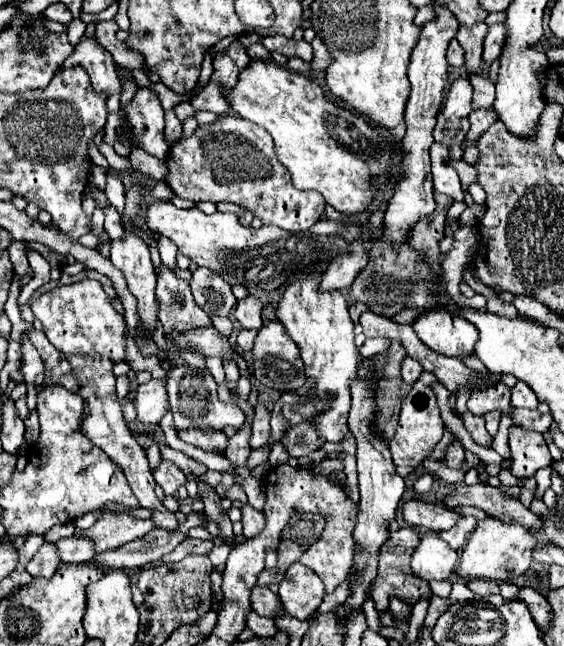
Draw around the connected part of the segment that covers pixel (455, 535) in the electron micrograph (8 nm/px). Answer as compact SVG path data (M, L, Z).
M465 516L465 518L461 518L451 530L441 532L441 536L451 544L453 550L459 552L459 548L465 544L465 540L469 538L469 534L471 534L475 528L477 528L477 520L475 520L473 516Z

